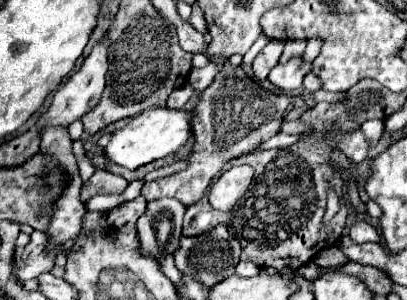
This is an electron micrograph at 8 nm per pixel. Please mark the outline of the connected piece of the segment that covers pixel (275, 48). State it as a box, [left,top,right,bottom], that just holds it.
[252,40,284,80]

